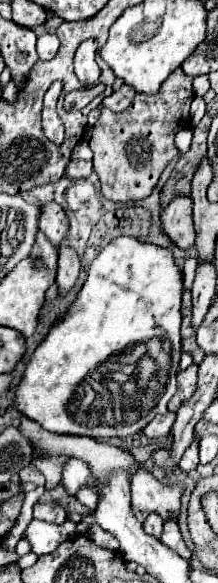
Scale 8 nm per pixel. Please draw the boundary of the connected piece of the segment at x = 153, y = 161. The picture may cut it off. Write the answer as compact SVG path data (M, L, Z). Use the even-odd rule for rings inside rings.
M176 69L156 95L136 93L132 105L122 113L114 113L106 107L102 109L102 115L92 129L90 147L94 151L94 171L100 177L102 195L106 199L126 203L146 199L152 193L164 167L178 155L174 135L180 129L190 127L188 111L192 99L192 77L184 75L182 69ZM134 139L146 139L146 147L128 147Z

